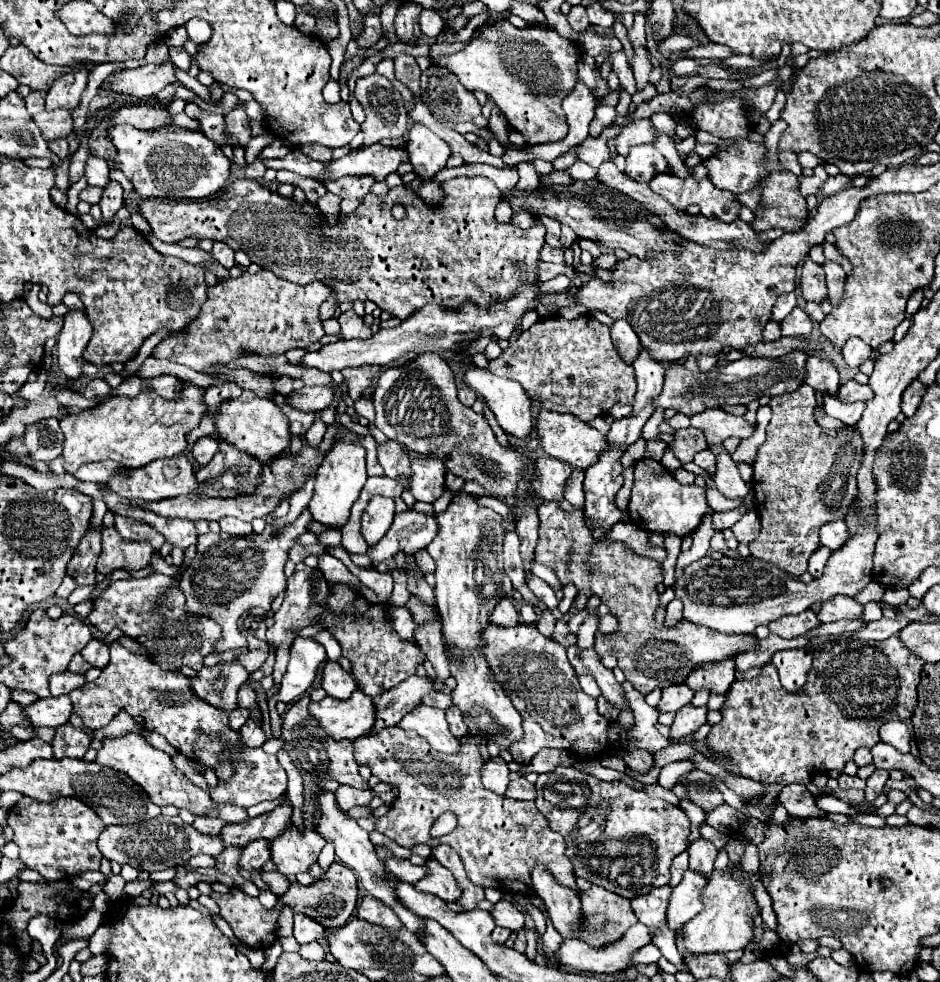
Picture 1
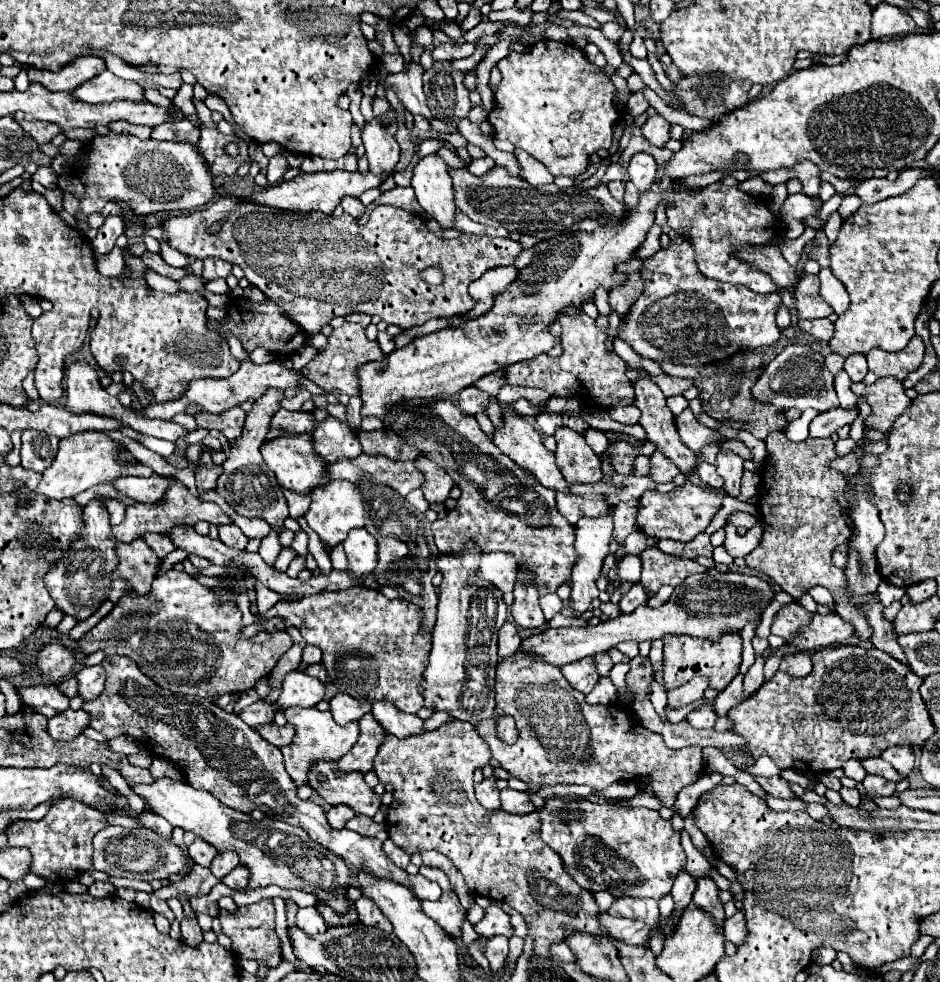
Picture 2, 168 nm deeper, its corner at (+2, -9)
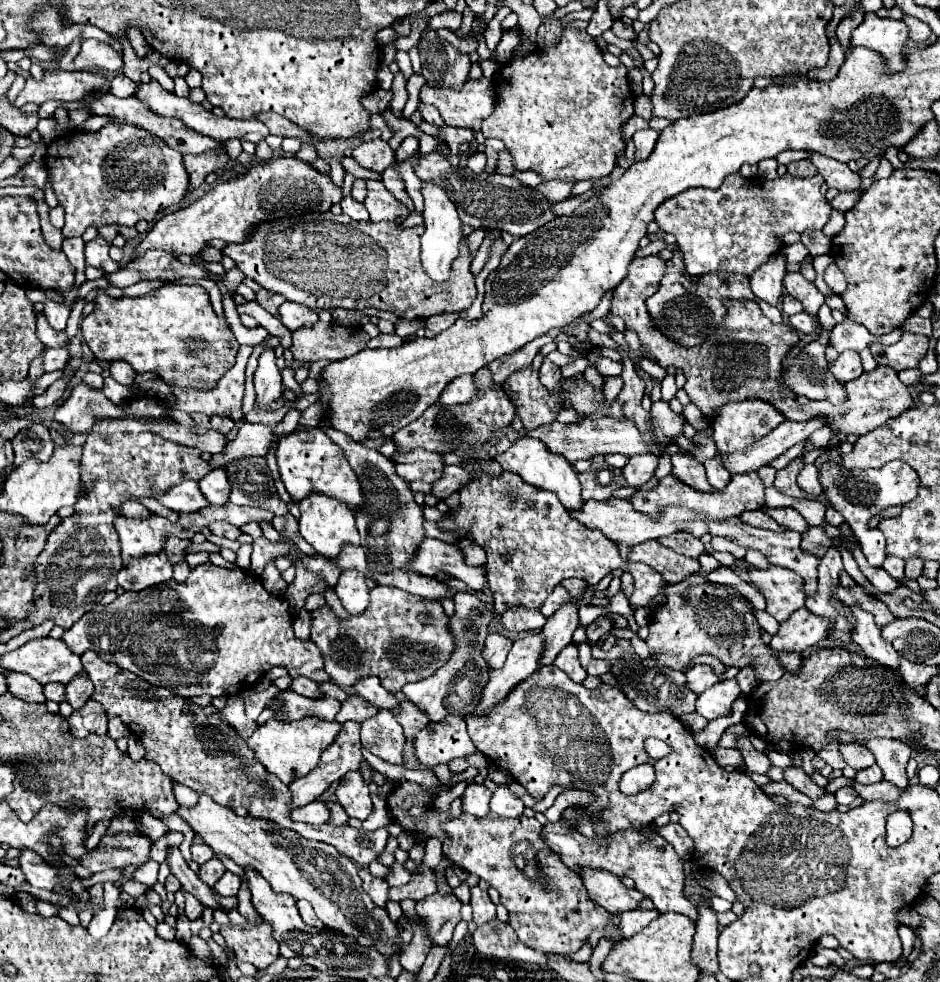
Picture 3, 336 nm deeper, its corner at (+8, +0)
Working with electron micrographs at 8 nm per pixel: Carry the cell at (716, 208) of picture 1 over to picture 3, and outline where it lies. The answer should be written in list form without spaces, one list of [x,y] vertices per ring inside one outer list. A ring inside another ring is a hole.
[[[740,173],[728,175],[720,189],[688,189],[666,199],[656,209],[656,223],[664,233],[676,237],[690,275],[714,271],[740,273],[750,277],[768,257],[782,249],[782,237],[790,231],[820,231],[832,207],[820,193],[822,175],[792,177],[786,173],[774,181],[746,179]]]

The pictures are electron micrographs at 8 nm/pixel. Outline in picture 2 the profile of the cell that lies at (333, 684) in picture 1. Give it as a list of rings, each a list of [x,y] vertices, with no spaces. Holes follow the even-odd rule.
[[[342,692],[330,700],[330,712],[338,724],[346,724],[350,720],[360,720],[370,710],[372,710],[370,702],[360,702]]]

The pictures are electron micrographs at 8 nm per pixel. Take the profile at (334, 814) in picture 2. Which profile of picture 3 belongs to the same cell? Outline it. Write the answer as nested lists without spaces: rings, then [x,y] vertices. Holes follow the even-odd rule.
[[[312,801],[300,809],[294,809],[290,815],[292,821],[300,823],[314,823],[314,825],[324,825],[330,819],[330,811],[322,801]]]

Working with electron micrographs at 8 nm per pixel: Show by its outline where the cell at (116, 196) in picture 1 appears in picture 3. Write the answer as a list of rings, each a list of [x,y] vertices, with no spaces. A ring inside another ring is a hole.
[[[102,237],[92,239],[90,243],[86,243],[86,265],[102,269],[104,273],[114,273],[118,271],[118,263],[114,263],[108,255],[108,243]]]

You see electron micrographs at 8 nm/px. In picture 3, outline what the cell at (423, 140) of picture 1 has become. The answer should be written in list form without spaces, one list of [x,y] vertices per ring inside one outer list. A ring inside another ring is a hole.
[[[424,183],[422,195],[424,195],[422,217],[424,217],[424,227],[426,227],[426,231],[422,235],[422,265],[434,281],[446,281],[450,275],[450,269],[452,269],[452,261],[458,257],[460,243],[464,239],[462,221],[458,217],[454,203],[448,199],[448,195],[440,187],[436,187],[432,183]]]

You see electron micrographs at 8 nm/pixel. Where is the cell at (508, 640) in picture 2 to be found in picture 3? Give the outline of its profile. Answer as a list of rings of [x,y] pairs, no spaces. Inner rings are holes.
[[[490,633],[486,637],[486,647],[484,647],[484,661],[488,663],[490,669],[500,669],[504,665],[504,659],[508,655],[512,647],[512,641],[506,639],[504,635],[500,633]]]

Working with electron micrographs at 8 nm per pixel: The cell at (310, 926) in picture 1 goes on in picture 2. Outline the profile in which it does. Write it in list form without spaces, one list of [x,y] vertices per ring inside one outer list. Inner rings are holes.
[[[300,908],[298,916],[296,916],[296,924],[310,936],[326,932],[326,924],[324,924],[322,916],[316,912],[316,908]]]

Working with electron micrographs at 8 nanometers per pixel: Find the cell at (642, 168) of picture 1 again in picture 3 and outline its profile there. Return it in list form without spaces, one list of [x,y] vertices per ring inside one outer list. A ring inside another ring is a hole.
[[[644,129],[644,131],[638,131],[634,135],[634,145],[636,145],[636,161],[642,161],[642,159],[648,159],[648,155],[652,153],[654,145],[656,145],[656,139],[658,139],[658,131],[656,129]]]

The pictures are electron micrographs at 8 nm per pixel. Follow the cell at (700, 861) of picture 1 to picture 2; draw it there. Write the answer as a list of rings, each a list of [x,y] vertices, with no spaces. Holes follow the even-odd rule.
[[[702,876],[696,880],[696,892],[692,896],[692,902],[700,908],[708,910],[716,920],[724,920],[724,908],[718,898],[718,886],[710,876]]]

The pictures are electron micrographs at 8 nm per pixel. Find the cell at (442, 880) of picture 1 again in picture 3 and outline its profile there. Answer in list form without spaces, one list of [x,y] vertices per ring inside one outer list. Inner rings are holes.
[[[440,893],[416,903],[416,913],[422,919],[428,919],[428,933],[432,943],[448,945],[448,941],[452,939],[454,927],[462,921],[460,907],[462,903],[454,895],[442,897]]]

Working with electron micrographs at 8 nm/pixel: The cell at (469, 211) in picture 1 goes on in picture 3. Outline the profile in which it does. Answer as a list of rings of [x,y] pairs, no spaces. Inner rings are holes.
[[[316,213],[308,219],[288,217],[284,221],[262,223],[258,225],[250,241],[240,245],[228,245],[222,253],[234,259],[236,267],[246,273],[246,277],[260,283],[264,289],[272,293],[282,293],[286,301],[306,305],[310,309],[364,309],[374,307],[380,311],[392,311],[404,319],[428,319],[430,315],[454,313],[472,305],[476,299],[474,275],[470,271],[470,257],[466,241],[462,243],[460,255],[452,265],[450,279],[444,283],[436,283],[428,277],[420,263],[420,237],[424,227],[400,229],[392,221],[354,221],[348,215],[332,215],[332,213]]]

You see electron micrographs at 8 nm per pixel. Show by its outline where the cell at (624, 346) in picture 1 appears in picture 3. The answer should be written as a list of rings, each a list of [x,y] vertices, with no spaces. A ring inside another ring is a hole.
[[[672,455],[672,475],[688,483],[690,487],[696,487],[696,491],[714,491],[714,487],[706,479],[704,465],[700,465],[690,455]]]

